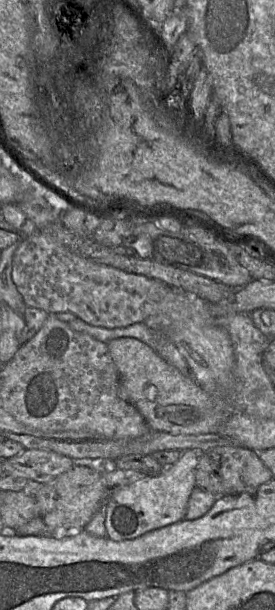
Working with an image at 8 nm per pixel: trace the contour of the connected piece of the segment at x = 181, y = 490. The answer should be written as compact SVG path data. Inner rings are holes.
M182 451L180 459L155 475L145 475L136 482L110 495L106 501L106 536L114 541L137 538L149 531L184 519L188 500L196 487L195 471L203 452Z

